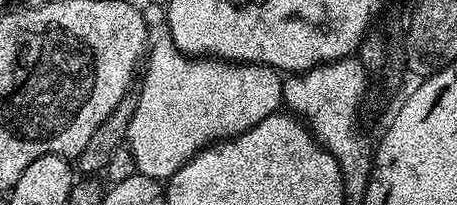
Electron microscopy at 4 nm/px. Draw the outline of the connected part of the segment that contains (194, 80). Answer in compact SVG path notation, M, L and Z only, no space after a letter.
M161 29L161 32L152 36L151 42L147 48L147 60L149 64L145 67L145 80L141 83L141 95L136 96L137 108L129 122L129 137L127 146L129 152L135 157L135 165L137 166L138 175L146 175L158 181L168 181L179 168L184 165L187 160L193 158L199 151L204 151L206 147L235 135L242 135L247 129L251 129L255 125L259 125L259 121L263 121L268 115L278 114L279 108L282 106L281 89L283 79L278 72L272 67L262 67L252 63L231 63L222 61L216 57L190 57L180 51L173 39L169 35L168 30Z

